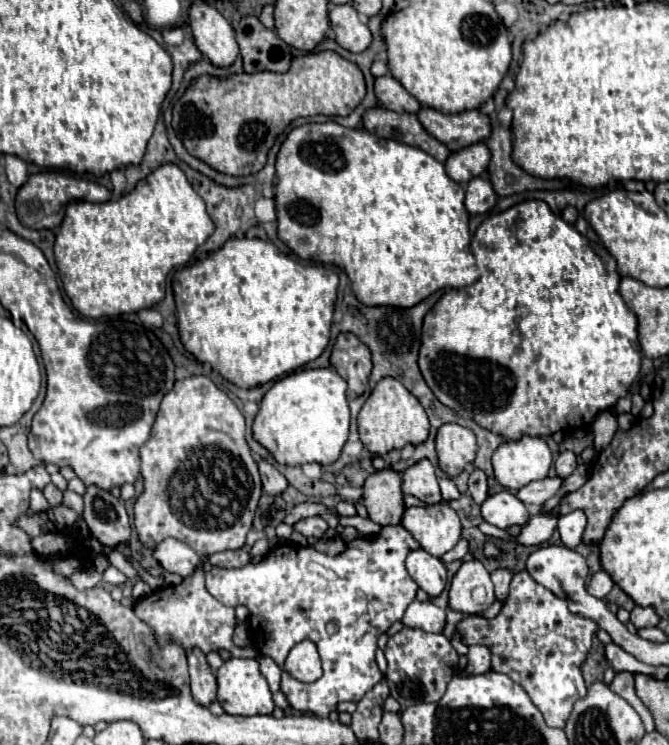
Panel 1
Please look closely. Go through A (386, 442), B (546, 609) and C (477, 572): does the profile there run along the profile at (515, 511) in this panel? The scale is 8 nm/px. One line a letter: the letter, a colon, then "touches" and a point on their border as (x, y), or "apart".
A: apart
B: apart
C: apart

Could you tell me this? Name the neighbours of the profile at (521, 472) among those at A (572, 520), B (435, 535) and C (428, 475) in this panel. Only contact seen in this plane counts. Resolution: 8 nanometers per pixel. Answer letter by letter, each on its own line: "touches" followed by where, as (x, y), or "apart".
A: apart
B: apart
C: apart

